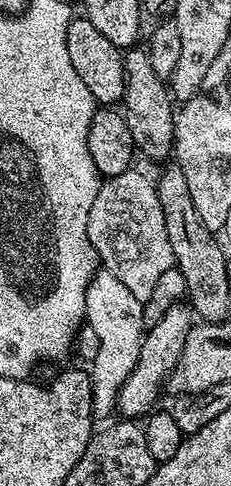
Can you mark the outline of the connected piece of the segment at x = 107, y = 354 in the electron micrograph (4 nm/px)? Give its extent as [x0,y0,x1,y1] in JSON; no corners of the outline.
[84,268,148,419]

